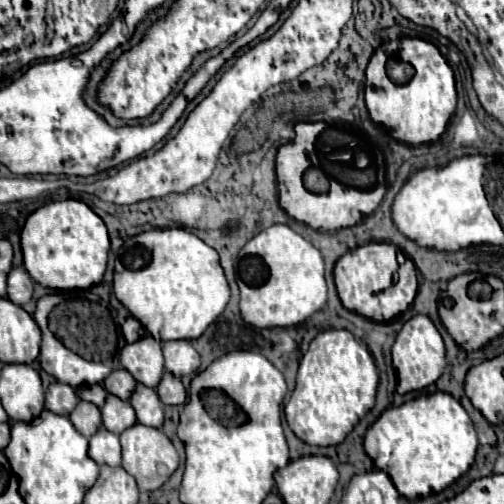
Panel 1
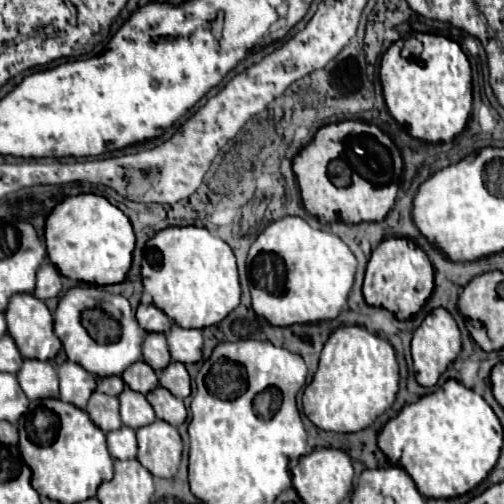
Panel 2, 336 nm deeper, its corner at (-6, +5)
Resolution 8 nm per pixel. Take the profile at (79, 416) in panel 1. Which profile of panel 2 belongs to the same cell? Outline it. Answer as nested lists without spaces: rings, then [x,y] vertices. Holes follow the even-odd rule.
[[[93,392],[85,410],[91,416],[91,420],[103,432],[111,432],[111,430],[123,426],[121,416],[119,416],[119,398],[117,396],[107,396],[103,392]]]

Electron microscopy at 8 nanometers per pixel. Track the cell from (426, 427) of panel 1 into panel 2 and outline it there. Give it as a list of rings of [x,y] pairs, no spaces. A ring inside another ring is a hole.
[[[447,380],[441,388],[423,396],[419,402],[405,406],[383,426],[379,434],[379,448],[387,460],[393,466],[405,468],[425,498],[453,498],[473,490],[495,468],[501,446],[503,426],[493,408],[479,394],[465,388],[457,380]]]

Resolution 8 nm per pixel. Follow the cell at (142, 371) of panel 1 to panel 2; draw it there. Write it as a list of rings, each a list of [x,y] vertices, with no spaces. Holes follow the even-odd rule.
[[[147,334],[143,342],[143,360],[157,372],[157,376],[163,368],[167,368],[167,364],[171,362],[171,354],[165,334]]]

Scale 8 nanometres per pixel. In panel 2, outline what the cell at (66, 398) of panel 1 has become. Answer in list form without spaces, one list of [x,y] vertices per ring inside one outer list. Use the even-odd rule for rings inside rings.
[[[63,362],[59,366],[59,382],[61,382],[59,398],[63,402],[75,404],[77,408],[87,406],[87,400],[97,386],[95,376],[75,362]]]

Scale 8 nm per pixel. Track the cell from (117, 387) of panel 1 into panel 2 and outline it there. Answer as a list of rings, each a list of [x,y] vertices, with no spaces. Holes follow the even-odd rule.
[[[135,362],[133,366],[129,366],[123,372],[121,378],[131,390],[141,392],[141,394],[147,394],[147,392],[157,388],[157,376],[147,362]]]

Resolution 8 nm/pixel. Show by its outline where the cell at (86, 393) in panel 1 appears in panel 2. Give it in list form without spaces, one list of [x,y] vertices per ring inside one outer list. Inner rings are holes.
[[[107,376],[107,378],[97,380],[97,390],[103,394],[109,394],[109,396],[121,394],[123,388],[125,388],[125,382],[119,376]]]

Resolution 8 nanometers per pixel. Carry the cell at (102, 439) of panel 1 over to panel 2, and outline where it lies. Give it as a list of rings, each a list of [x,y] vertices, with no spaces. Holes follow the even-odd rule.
[[[121,426],[119,430],[113,430],[107,434],[109,452],[115,460],[129,460],[137,456],[137,440],[135,430],[129,426]]]

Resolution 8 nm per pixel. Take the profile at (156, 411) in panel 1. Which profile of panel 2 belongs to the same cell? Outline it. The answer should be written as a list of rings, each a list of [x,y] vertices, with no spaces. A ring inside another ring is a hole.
[[[157,386],[153,392],[147,394],[147,400],[153,406],[159,420],[165,420],[173,426],[181,426],[187,420],[185,404],[179,398],[175,398],[171,392],[167,392],[167,388]]]

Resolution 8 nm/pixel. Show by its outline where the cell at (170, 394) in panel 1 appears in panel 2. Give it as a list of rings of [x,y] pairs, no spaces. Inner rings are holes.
[[[171,362],[163,370],[163,374],[159,378],[159,384],[181,400],[191,394],[191,378],[189,378],[189,374],[187,374],[187,370],[181,362]]]

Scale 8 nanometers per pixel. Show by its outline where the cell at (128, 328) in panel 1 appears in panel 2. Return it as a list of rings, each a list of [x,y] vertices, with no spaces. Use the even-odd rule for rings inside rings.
[[[139,304],[137,322],[147,332],[167,332],[173,324],[173,320],[163,310],[159,310],[155,304],[149,304],[149,306]]]

